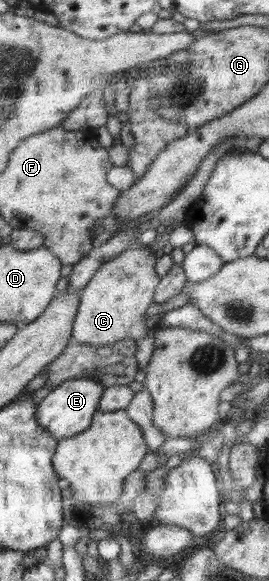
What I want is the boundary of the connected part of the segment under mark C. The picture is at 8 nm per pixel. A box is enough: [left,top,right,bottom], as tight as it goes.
[72,238,160,347]

